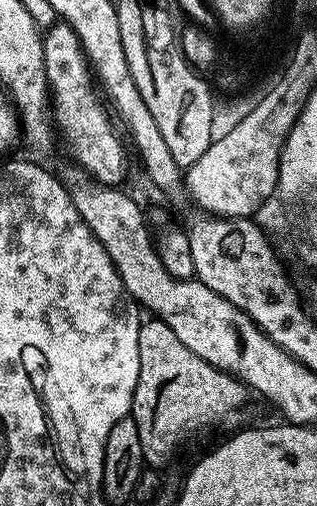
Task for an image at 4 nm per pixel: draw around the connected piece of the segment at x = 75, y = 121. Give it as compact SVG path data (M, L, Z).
M57 20L52 27L44 31L43 68L47 72L51 114L55 119L56 129L65 137L66 144L73 149L74 156L78 158L74 159L82 170L93 175L102 186L120 187L125 178L125 169L129 166L125 146L109 119L110 111L95 85L89 61L79 44L79 36L75 36L73 29L63 21Z

